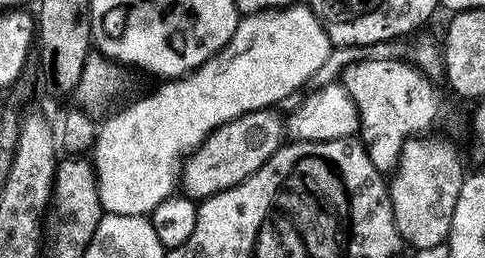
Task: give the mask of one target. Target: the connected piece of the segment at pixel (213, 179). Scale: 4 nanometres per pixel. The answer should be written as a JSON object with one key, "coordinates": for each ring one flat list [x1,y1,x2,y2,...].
{"coordinates":[[276,107,255,109,212,130,208,138,197,149,192,150,182,166,183,196,203,199,218,191,226,191,242,183,242,179,254,175,254,171,265,165,281,145,285,144,286,117,280,111]]}

